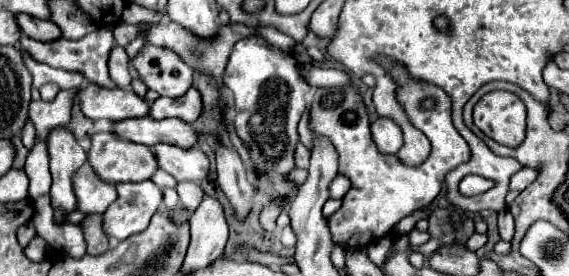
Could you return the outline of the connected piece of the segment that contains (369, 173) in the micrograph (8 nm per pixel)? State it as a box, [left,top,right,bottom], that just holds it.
[310,56,470,248]

